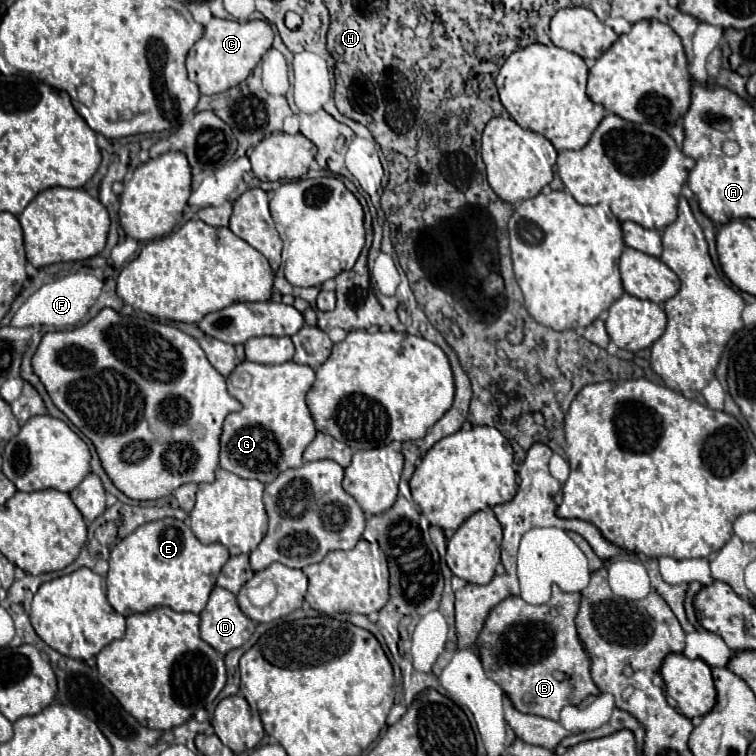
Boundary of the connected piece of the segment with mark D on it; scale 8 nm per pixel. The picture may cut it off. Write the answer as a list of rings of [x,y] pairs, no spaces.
[[[214,587],[210,601],[200,613],[200,637],[220,653],[242,647],[254,633],[256,623],[246,617],[236,601],[236,595]]]

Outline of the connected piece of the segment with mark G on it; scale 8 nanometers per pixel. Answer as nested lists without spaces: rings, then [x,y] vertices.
[[[242,361],[226,379],[228,393],[244,407],[226,417],[220,435],[220,467],[242,477],[272,483],[286,469],[304,463],[302,453],[316,437],[316,427],[306,407],[306,393],[314,385],[314,369],[286,361],[280,365],[262,365]]]

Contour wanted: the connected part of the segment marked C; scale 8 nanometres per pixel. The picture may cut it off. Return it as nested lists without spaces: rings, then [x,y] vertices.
[[[212,19],[200,41],[196,41],[188,53],[186,67],[192,83],[200,87],[202,95],[214,95],[240,85],[250,71],[258,65],[262,55],[272,47],[274,33],[268,21],[248,21],[238,23],[230,19]]]

